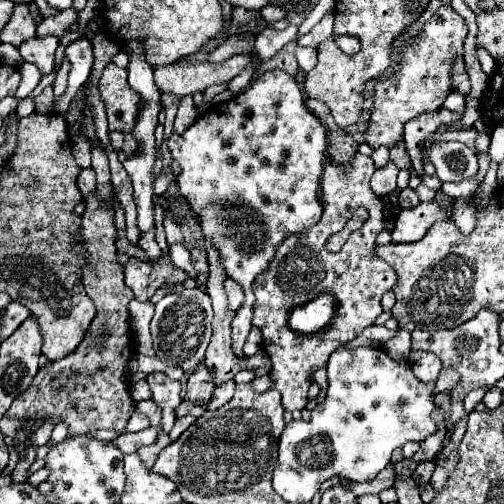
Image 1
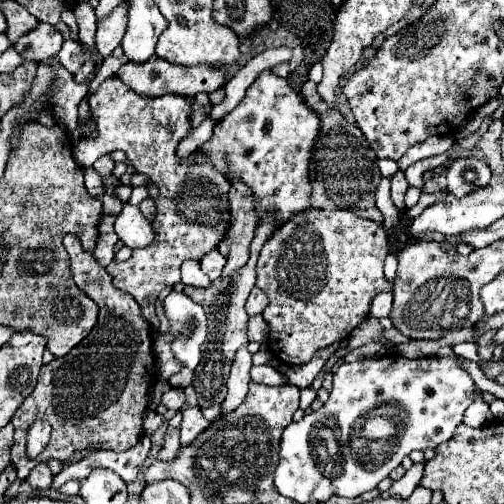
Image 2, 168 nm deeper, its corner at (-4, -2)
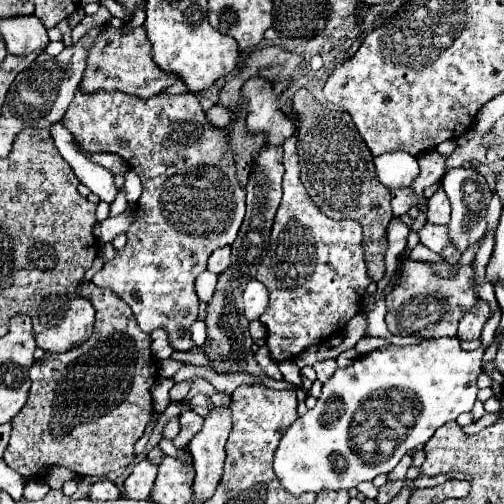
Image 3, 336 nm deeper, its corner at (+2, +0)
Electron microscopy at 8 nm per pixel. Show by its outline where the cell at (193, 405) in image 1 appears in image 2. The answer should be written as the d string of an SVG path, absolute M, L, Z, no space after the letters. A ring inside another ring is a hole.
M258 225L254 241L250 245L250 259L248 263L232 277L232 279L216 279L210 283L206 289L196 289L196 287L186 287L184 293L190 295L200 305L206 305L206 313L210 313L210 335L206 341L206 349L202 349L202 361L198 363L198 369L194 369L194 389L198 397L198 407L210 407L210 405L220 405L222 399L226 397L226 377L230 373L234 353L238 347L248 343L246 335L246 323L248 323L248 313L244 311L244 301L254 287L256 281L256 259L262 249L262 245L270 239L270 225Z

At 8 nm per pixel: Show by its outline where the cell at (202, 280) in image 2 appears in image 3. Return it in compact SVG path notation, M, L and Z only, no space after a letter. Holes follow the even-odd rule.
M204 271L198 279L196 279L196 293L200 297L200 301L208 303L216 291L216 281L218 281L218 275L210 273L210 271Z

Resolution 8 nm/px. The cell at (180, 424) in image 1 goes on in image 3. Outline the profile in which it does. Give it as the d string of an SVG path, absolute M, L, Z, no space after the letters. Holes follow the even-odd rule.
M184 411L180 415L180 433L174 439L174 445L178 449L184 449L190 443L190 439L202 429L202 423L204 419L200 415L196 415L194 411Z

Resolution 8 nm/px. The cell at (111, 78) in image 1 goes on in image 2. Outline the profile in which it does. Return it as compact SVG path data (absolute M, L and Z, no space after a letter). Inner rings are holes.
M116 75L106 79L100 89L90 97L90 109L92 115L96 117L98 123L98 137L96 139L80 139L74 145L74 159L78 161L80 167L92 167L92 163L96 159L100 159L106 153L112 153L116 149L124 151L130 159L130 163L134 165L134 169L138 173L148 175L154 185L160 189L160 199L156 199L156 219L152 223L152 229L156 233L156 239L150 247L146 249L136 249L132 253L132 257L124 263L110 263L106 267L106 271L112 275L112 283L130 293L138 305L142 307L142 315L150 321L150 325L156 329L158 327L158 319L154 313L154 301L158 299L160 291L164 287L172 287L180 281L180 265L186 259L200 259L204 253L212 251L218 241L224 237L226 225L228 225L228 191L230 191L230 183L226 181L226 177L220 177L220 173L216 169L190 169L190 161L180 163L176 159L176 147L178 141L182 137L186 137L186 133L190 133L190 103L180 97L180 95L162 95L162 97L146 97L140 95L136 91L132 91L128 85L124 85L122 79L118 79Z

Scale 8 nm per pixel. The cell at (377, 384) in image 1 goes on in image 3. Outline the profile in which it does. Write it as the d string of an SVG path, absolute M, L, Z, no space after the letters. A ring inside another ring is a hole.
M422 339L418 345L386 345L368 355L358 357L348 367L338 367L334 375L322 385L322 395L314 409L302 415L280 441L274 455L274 471L282 487L292 495L322 489L352 489L362 481L372 481L380 473L390 473L398 461L418 445L426 445L438 427L454 421L460 413L472 411L476 403L476 377L480 375L484 347L464 351L460 341Z

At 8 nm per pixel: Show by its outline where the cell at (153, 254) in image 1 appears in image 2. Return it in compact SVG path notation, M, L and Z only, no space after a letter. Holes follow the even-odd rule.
M126 203L114 223L114 231L118 235L118 239L130 247L130 249L142 249L152 245L150 241L154 241L154 229L150 225L150 221L140 213L138 207Z

